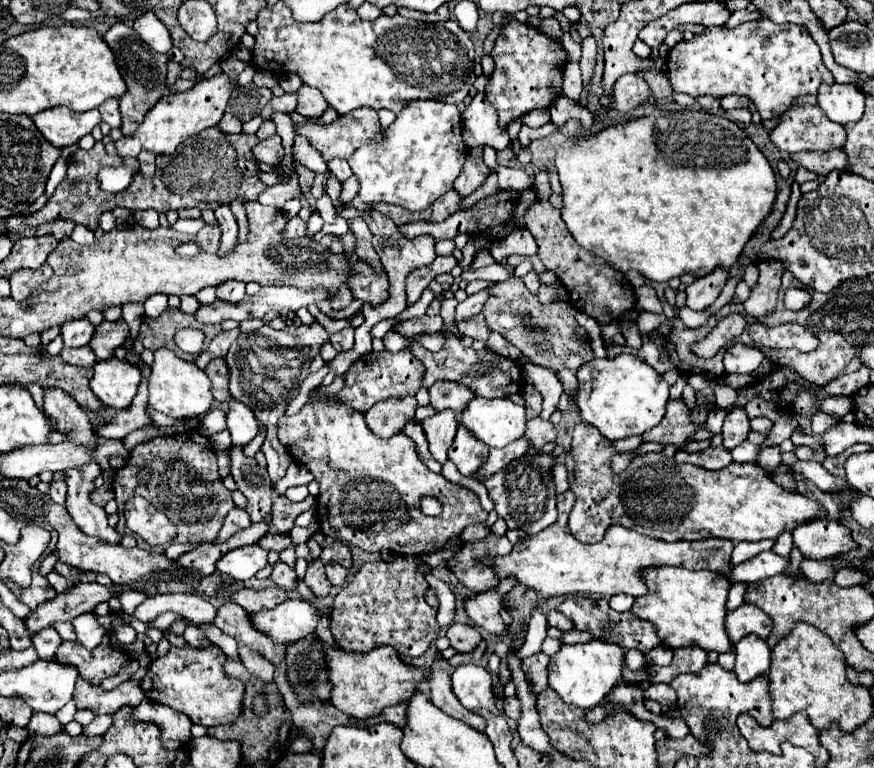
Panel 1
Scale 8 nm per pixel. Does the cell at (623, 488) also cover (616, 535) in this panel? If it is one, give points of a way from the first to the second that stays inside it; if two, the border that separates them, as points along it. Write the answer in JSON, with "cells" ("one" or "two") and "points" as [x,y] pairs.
{"cells":"two","points":[[577,539],[588,545],[596,544],[603,540],[607,530],[614,525],[621,525],[635,530],[635,532],[643,536],[656,539]]}

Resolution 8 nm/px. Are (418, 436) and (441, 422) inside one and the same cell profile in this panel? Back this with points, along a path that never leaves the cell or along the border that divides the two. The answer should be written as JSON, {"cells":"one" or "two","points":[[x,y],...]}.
{"cells":"two","points":[[420,422],[421,426],[423,427],[423,430],[425,431],[428,440],[428,447],[431,451],[431,454],[442,465]]}

